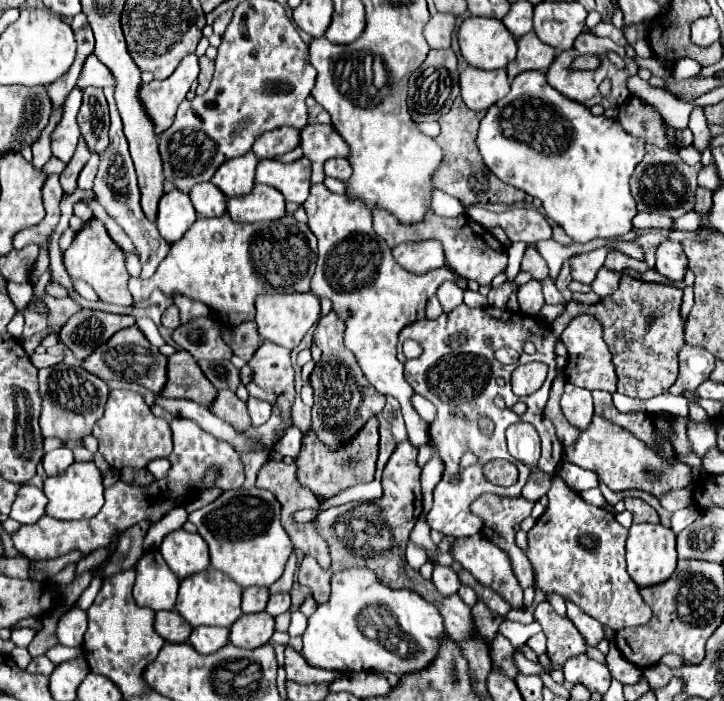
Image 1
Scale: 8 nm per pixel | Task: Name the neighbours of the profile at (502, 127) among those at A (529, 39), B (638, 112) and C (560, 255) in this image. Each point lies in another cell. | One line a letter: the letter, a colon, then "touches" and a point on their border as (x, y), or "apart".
A: touches (526, 71)
B: touches (630, 133)
C: touches (602, 237)

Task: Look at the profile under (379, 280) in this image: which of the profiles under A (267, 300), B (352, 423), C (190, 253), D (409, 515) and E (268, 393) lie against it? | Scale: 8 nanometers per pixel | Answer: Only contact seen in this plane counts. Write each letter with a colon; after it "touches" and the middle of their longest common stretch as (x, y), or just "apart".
A: touches (315, 294)
B: touches (355, 356)
C: touches (317, 253)
D: touches (412, 444)
E: apart

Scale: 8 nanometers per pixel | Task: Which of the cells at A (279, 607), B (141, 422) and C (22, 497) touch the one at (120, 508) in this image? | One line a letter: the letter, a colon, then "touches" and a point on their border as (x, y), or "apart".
A: apart
B: touches (172, 440)
C: touches (33, 522)

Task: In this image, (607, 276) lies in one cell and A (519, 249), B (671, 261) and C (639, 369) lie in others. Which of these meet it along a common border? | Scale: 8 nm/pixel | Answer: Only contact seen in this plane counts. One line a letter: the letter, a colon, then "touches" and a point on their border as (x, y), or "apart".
A: apart
B: apart
C: touches (615, 290)

